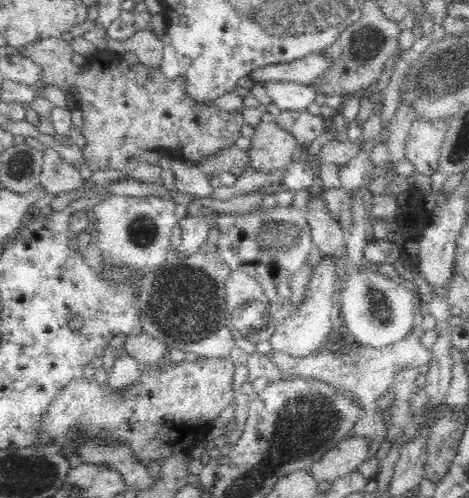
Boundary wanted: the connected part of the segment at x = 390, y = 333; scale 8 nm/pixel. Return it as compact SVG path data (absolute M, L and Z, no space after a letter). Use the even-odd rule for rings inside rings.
M364 269L362 271L351 270L343 282L335 284L335 288L340 285L342 294L338 296L342 303L342 313L344 313L344 322L348 328L350 335L354 337L357 345L368 346L374 348L382 348L399 342L405 338L417 325L419 316L415 310L415 304L412 301L412 291L402 288L400 283L391 280L382 275L378 275L375 269Z

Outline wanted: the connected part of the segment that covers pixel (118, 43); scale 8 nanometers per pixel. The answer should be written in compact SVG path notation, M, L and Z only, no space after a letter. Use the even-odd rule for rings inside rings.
M149 28L136 30L130 38L126 40L108 39L106 52L114 52L118 56L124 56L132 52L138 60L138 65L146 66L148 69L160 68L162 64L162 54L164 45L159 38L156 38Z

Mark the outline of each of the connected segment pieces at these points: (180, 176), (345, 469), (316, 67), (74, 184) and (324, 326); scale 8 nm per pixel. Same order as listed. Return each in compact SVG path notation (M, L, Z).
M185 158L170 159L170 170L174 176L176 191L200 198L211 196L215 192L209 182L209 176L199 164Z
M350 434L327 450L319 461L310 466L310 471L318 482L344 476L366 461L370 444L368 437Z
M312 53L290 62L276 62L276 64L254 68L248 72L248 80L262 86L280 82L309 85L326 68L328 68L328 61Z
M44 145L43 159L41 184L52 197L80 189L83 186L85 179L80 169L78 170L76 165L62 158L57 148L54 150L52 146Z
M323 260L319 266L313 270L311 280L307 286L306 298L304 302L290 315L278 319L275 322L274 334L270 336L268 345L273 352L280 352L288 356L303 357L317 354L328 349L328 334L330 334L329 318L331 316L334 297L335 264L329 260Z

